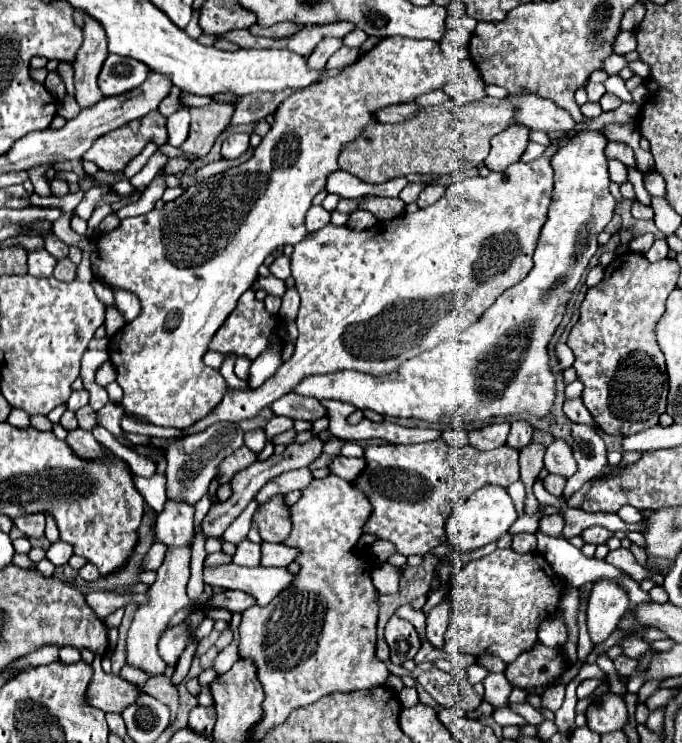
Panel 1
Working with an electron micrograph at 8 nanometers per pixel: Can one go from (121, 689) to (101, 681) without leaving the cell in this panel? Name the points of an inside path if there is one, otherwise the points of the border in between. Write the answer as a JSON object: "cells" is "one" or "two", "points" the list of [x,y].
{"cells":"one","points":[[109,690]]}

